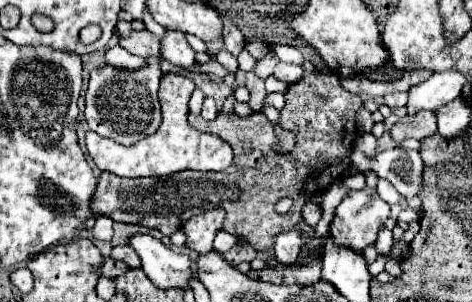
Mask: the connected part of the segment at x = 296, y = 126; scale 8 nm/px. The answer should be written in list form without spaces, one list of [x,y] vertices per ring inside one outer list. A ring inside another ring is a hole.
[[[304,71],[304,77],[292,83],[286,91],[286,105],[280,111],[284,129],[294,133],[296,145],[290,153],[278,153],[274,147],[278,137],[272,137],[272,125],[264,113],[238,117],[236,113],[218,115],[214,121],[204,121],[200,115],[188,115],[188,123],[204,133],[214,133],[230,143],[234,151],[232,165],[222,173],[176,173],[170,177],[136,177],[124,179],[114,173],[102,173],[94,191],[90,209],[104,213],[114,221],[136,223],[160,229],[164,235],[176,233],[186,219],[222,207],[226,211],[224,229],[232,235],[242,235],[256,251],[268,251],[278,233],[292,225],[302,231],[302,251],[294,265],[268,263],[266,269],[248,271],[250,279],[268,283],[300,283],[310,285],[322,277],[322,255],[308,251],[306,245],[314,239],[314,229],[306,225],[302,207],[306,195],[318,195],[330,187],[352,167],[352,147],[356,139],[358,95],[342,89],[340,79],[324,71]],[[308,181],[308,191],[306,191]],[[280,197],[294,199],[294,215],[280,217],[274,213],[274,203]]]

